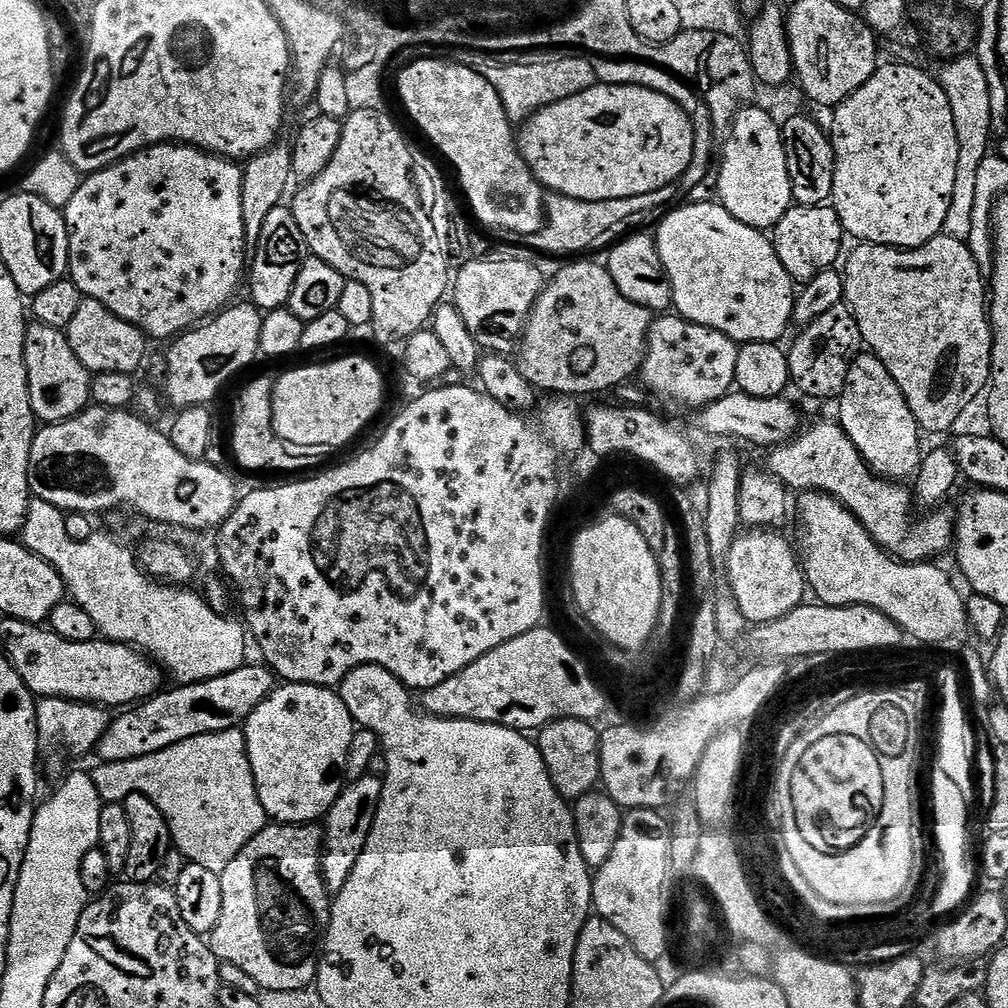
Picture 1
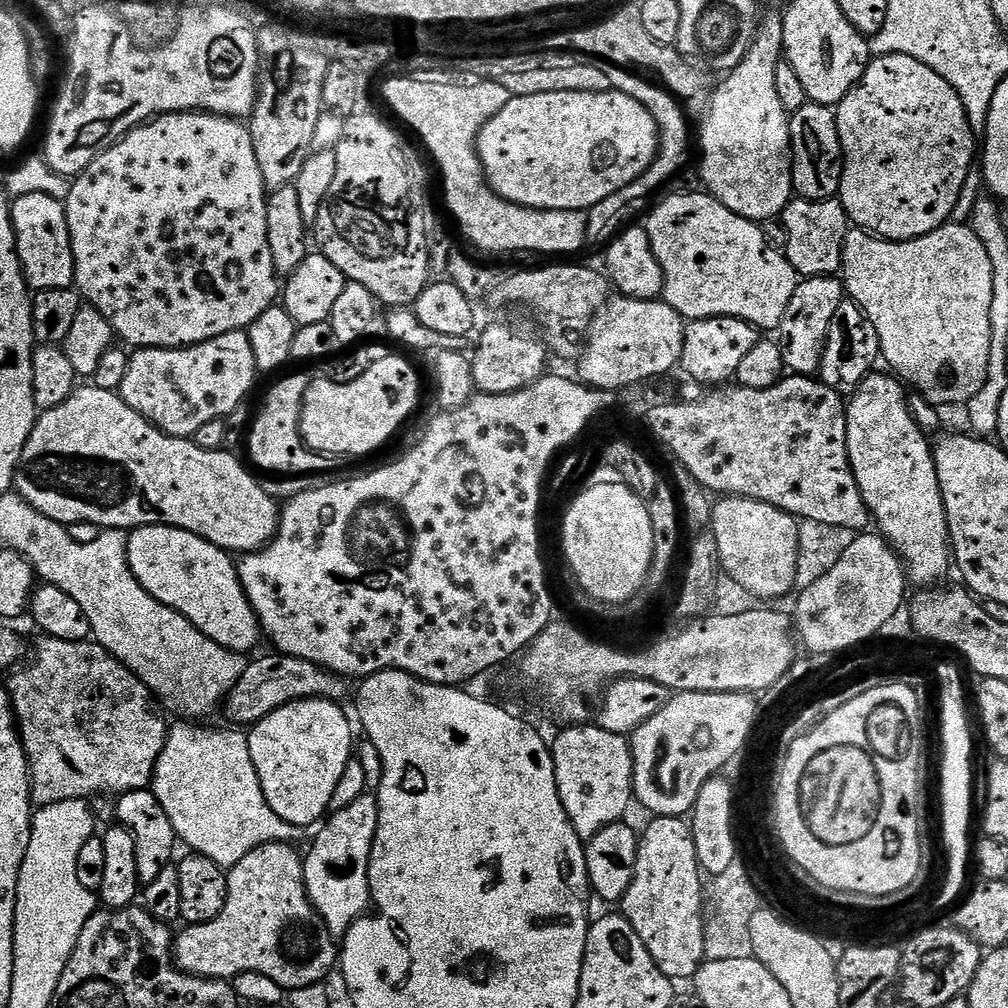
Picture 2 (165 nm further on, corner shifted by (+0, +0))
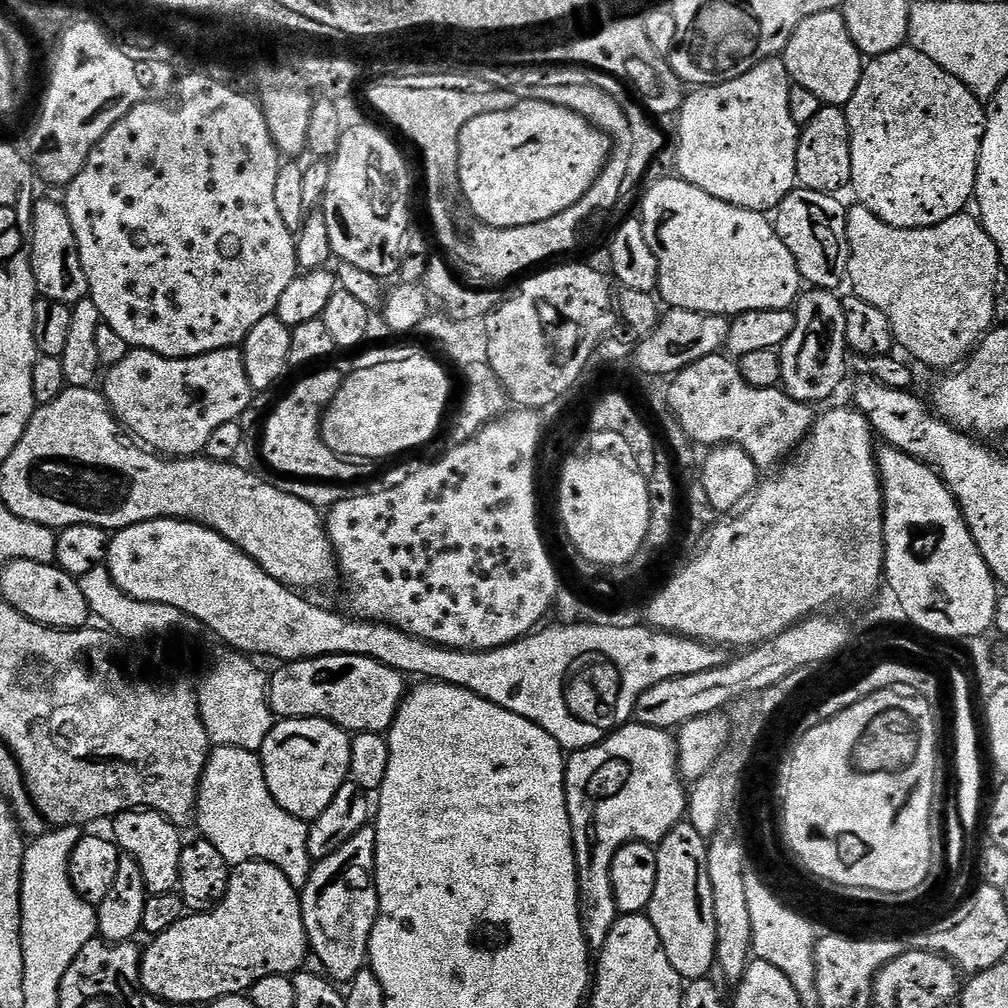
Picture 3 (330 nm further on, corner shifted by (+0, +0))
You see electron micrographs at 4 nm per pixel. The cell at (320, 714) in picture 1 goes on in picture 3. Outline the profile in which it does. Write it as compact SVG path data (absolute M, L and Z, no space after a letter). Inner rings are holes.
M298 718L297 720L281 719L273 723L270 734L261 746L258 755L260 761L264 763L266 786L270 786L270 794L274 794L274 802L278 802L282 810L294 814L294 818L305 822L316 820L318 814L322 814L322 810L330 806L330 798L334 798L334 794L338 794L338 790L349 783L351 744L352 736L329 720Z

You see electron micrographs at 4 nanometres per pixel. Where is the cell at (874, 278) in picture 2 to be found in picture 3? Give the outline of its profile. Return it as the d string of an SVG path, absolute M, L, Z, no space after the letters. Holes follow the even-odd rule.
M856 202L853 205L848 208L848 221L846 222L846 234L848 235L848 275L846 280L849 285L852 283L851 291L858 298L870 302L870 306L878 306L878 310L882 310L882 314L886 314L886 318L890 318L895 343L899 347L901 344L914 359L921 360L926 367L952 370L963 364L971 356L973 348L980 343L982 337L997 323L996 283L1000 280L1002 269L998 246L994 246L990 234L985 230L979 219L975 215L968 216L967 211L959 212L956 216L946 218L946 222L938 222L929 228L899 228L882 222L882 218L878 218L878 214L866 210L863 204Z

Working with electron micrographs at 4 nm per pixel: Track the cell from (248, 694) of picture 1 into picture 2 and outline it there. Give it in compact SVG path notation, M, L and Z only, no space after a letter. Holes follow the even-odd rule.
M271 654L261 660L252 660L248 669L238 678L232 691L226 697L228 716L233 720L233 725L251 726L262 718L274 714L282 706L295 700L334 700L344 702L348 696L349 681L335 672L326 670L314 662L306 662L302 658Z

